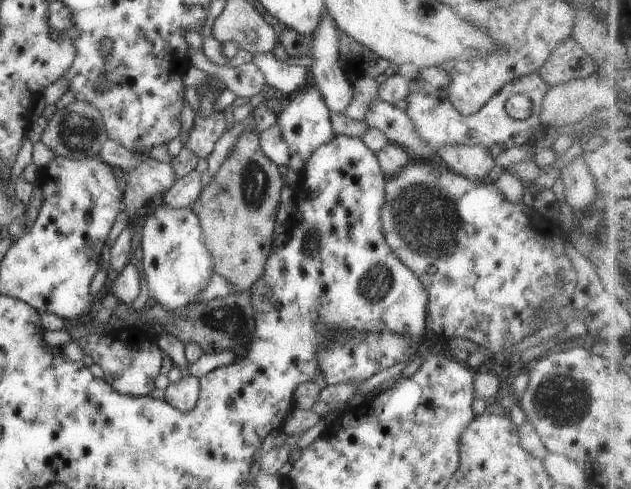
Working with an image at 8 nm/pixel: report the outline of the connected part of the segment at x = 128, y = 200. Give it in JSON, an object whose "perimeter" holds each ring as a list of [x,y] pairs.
{"perimeter":[[[149,158],[131,169],[127,168],[126,170],[121,171],[125,182],[124,192],[122,193],[122,211],[123,215],[131,217],[130,219],[133,219],[133,221],[135,221],[135,216],[137,216],[139,208],[147,204],[149,197],[151,197],[153,193],[159,193],[164,189],[168,189],[168,187],[175,181],[170,163],[164,163]]]}

